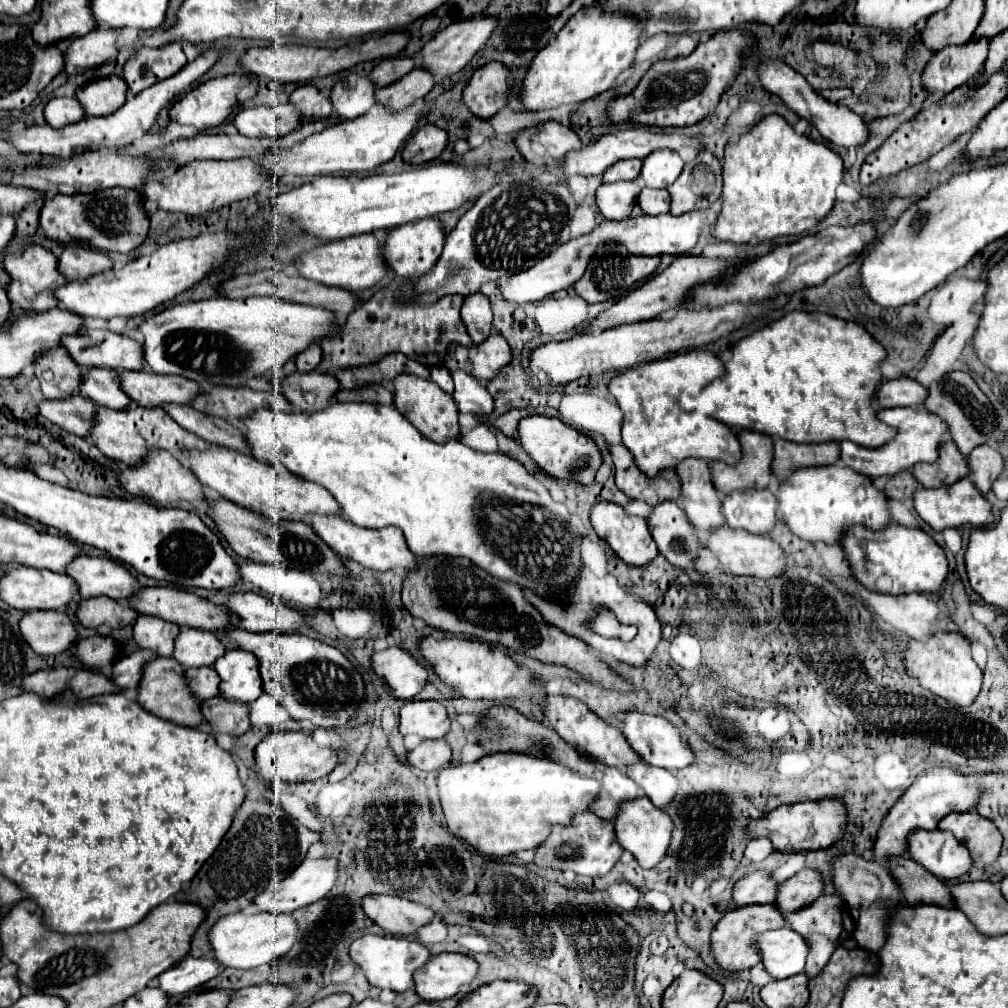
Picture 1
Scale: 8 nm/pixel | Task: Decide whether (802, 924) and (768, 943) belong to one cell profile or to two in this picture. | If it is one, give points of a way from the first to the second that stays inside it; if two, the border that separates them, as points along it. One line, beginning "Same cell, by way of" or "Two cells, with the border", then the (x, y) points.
Two cells, with the border (787, 926), (790, 926), (798, 935), (801, 935), (802, 939), (805, 939), (806, 943), (809, 944), (809, 956), (807, 956), (805, 972)

